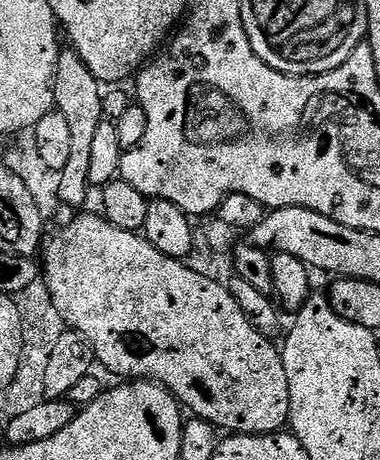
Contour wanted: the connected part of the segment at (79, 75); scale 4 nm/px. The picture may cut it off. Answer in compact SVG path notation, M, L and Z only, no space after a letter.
M71 49L61 50L58 57L58 69L54 77L54 97L56 98L55 110L66 117L70 124L72 134L70 158L66 165L58 172L60 179L60 199L68 207L80 207L88 199L90 192L90 157L93 154L94 136L98 125L105 122L104 96L105 88L98 77L90 71L86 61L77 51Z

